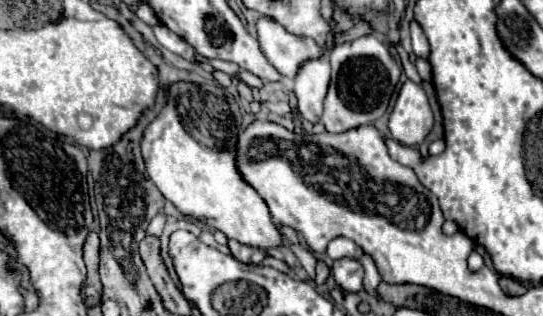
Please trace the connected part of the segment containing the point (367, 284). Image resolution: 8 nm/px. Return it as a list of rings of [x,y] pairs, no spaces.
[[[362,256],[360,262],[362,262],[362,266],[364,266],[364,290],[366,290],[368,294],[372,294],[372,296],[378,296],[378,294],[376,294],[376,286],[380,284],[382,278],[380,278],[376,266],[374,266],[374,260],[372,260],[370,256]]]

